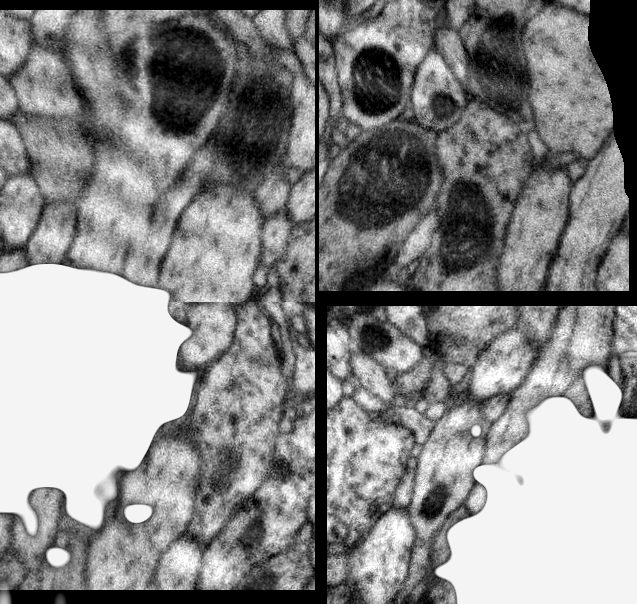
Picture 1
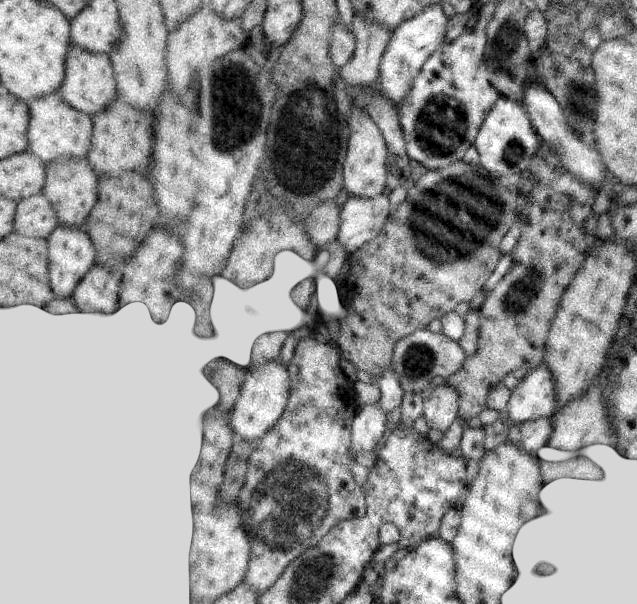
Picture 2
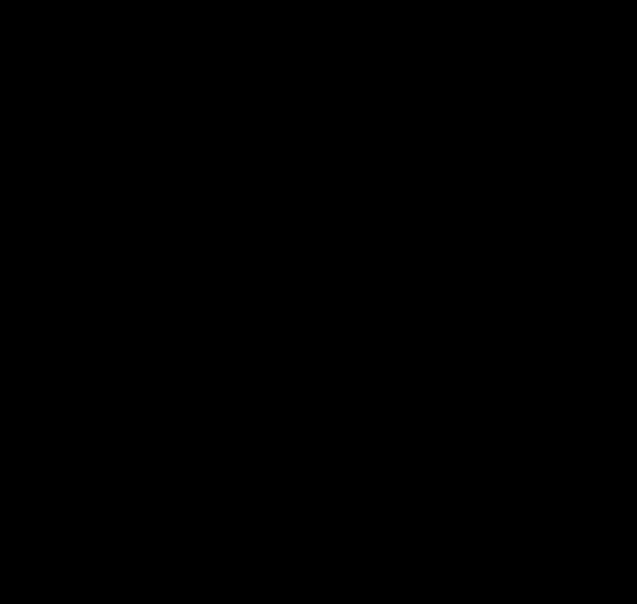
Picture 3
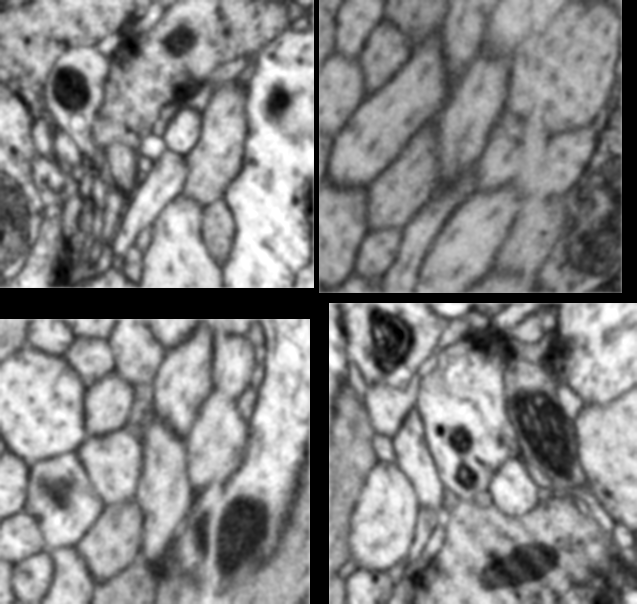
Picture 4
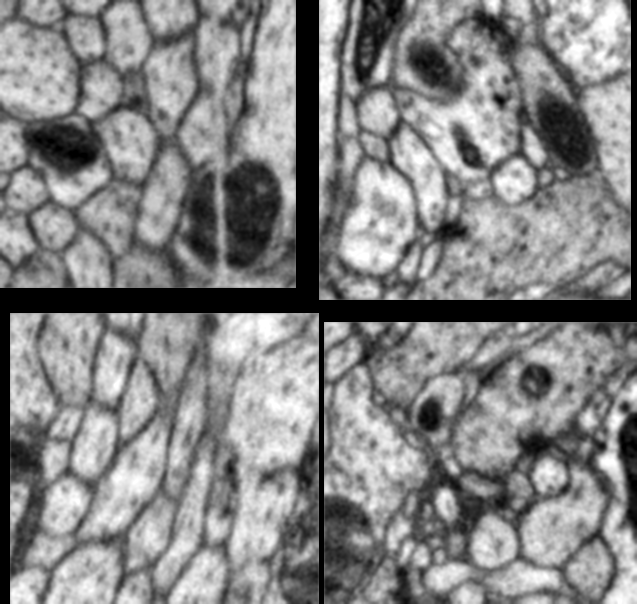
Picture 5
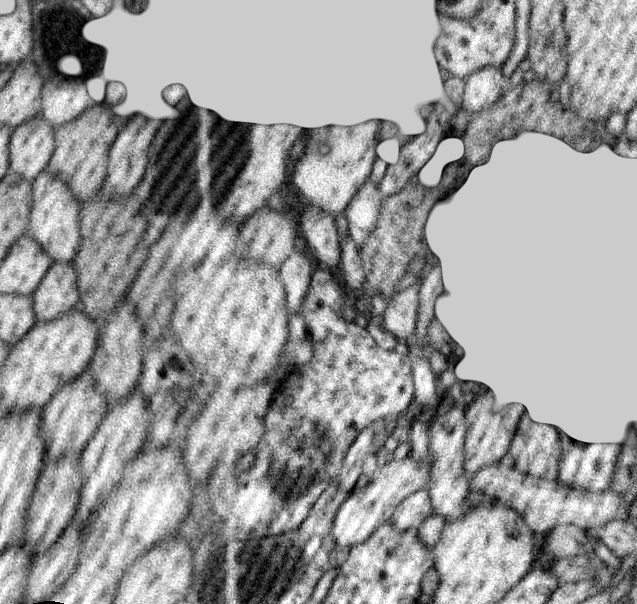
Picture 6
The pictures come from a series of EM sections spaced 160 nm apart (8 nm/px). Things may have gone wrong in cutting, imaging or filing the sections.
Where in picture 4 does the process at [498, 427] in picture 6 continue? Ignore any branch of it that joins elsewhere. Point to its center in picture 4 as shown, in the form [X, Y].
[213, 166]

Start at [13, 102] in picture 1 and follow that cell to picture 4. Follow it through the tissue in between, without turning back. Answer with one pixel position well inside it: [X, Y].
[61, 497]

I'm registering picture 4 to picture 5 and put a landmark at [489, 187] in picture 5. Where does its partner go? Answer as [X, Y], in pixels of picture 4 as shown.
[481, 500]

